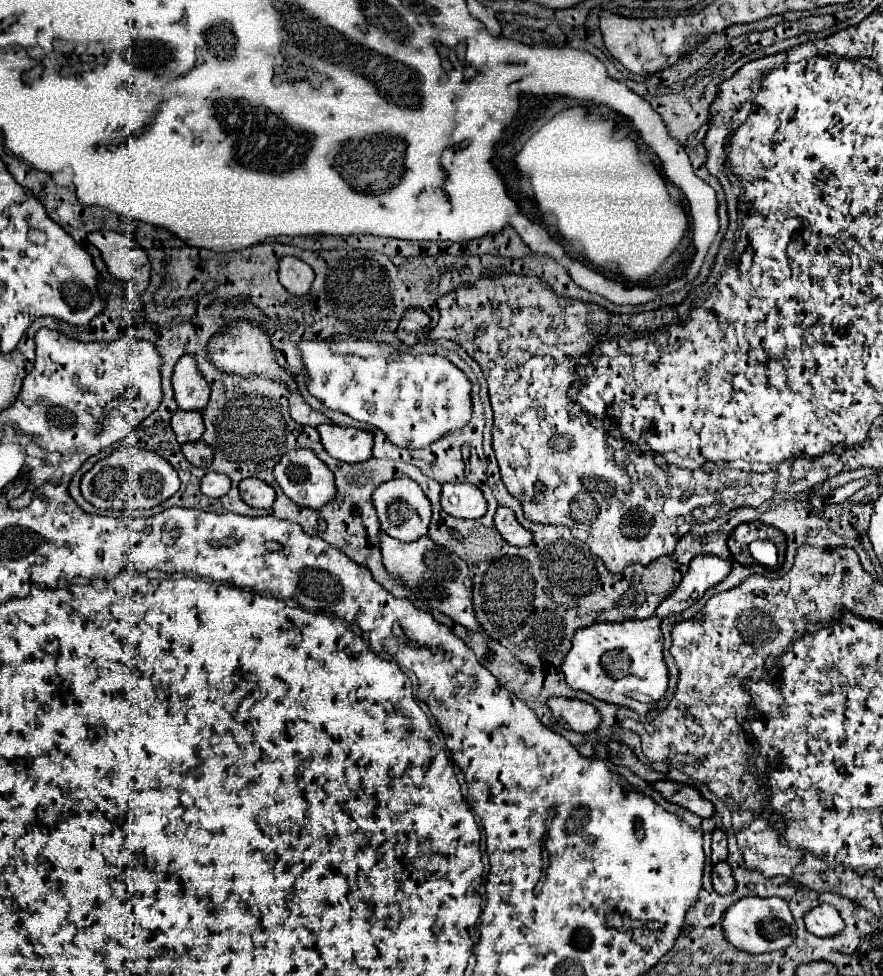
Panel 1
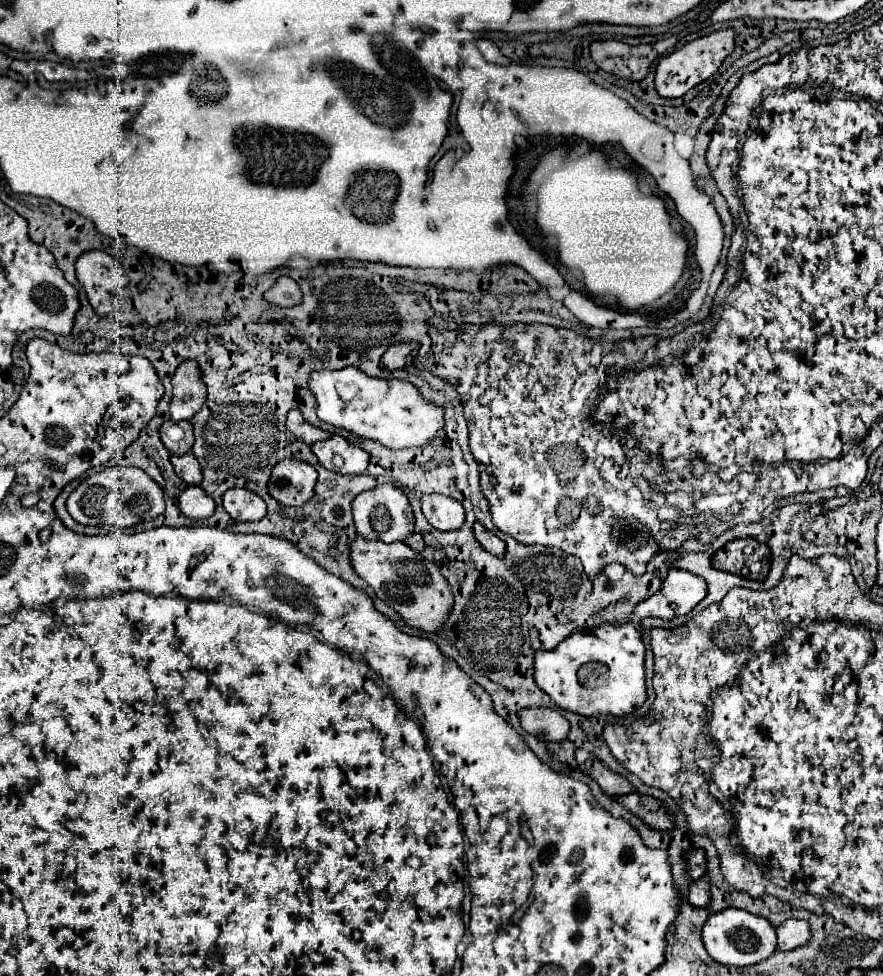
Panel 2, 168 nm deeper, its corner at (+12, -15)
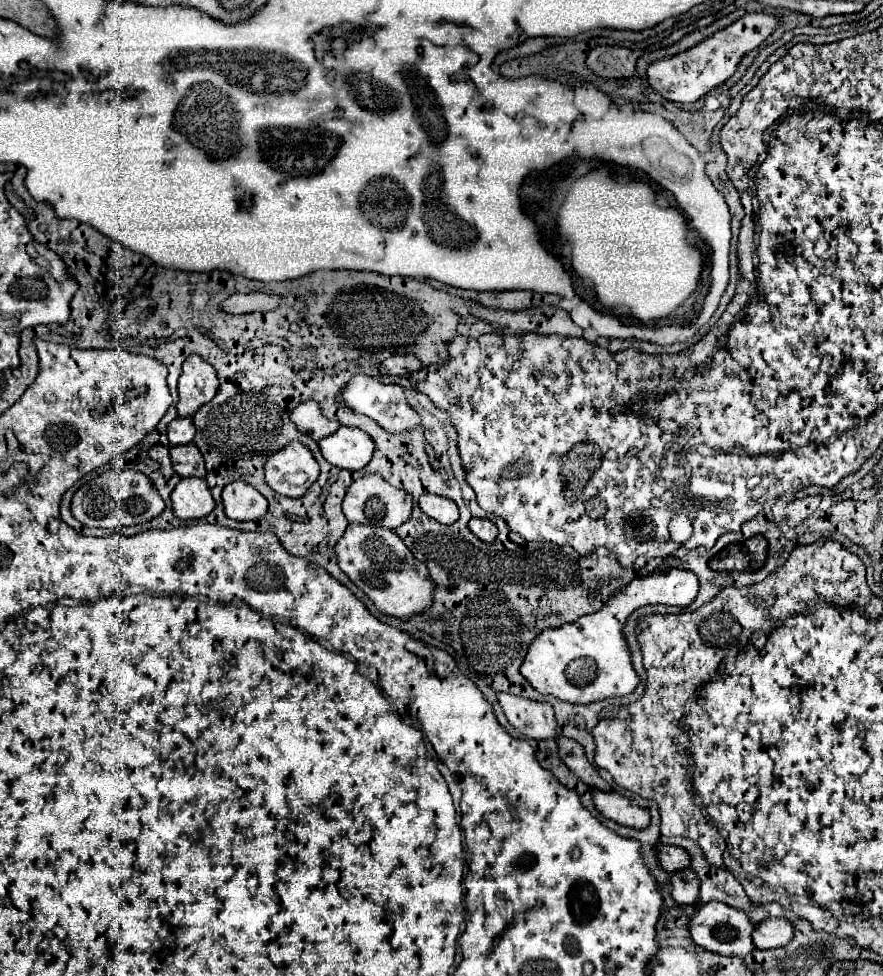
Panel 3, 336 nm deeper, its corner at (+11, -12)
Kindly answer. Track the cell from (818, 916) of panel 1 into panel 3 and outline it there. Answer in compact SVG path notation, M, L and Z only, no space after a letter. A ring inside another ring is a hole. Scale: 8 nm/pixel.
M768 918L756 926L752 938L760 950L780 948L794 938L794 924L790 924L786 918Z

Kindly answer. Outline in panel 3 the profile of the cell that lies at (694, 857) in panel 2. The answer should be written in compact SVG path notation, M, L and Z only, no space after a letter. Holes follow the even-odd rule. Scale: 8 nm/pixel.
M658 846L658 858L666 872L674 874L690 866L690 854L678 846Z

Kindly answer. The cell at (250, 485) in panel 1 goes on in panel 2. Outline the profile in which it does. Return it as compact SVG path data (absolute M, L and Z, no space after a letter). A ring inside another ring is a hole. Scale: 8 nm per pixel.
M229 489L229 491L225 491L223 509L235 521L261 521L267 513L265 501L249 489Z

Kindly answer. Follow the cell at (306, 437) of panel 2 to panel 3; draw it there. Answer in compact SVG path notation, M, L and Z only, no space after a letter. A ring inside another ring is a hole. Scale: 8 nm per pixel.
M308 400L298 404L292 414L290 420L296 424L296 428L300 428L300 432L312 436L312 440L322 440L324 436L332 434L336 428L340 428L340 424L336 420L328 420L326 416L322 416L320 408L316 402Z

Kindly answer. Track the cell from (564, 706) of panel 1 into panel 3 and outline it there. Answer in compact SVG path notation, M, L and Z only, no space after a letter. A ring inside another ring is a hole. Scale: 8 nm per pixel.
M498 694L500 706L508 722L526 738L548 740L556 738L556 718L548 702L534 702L528 698L516 698L512 694Z

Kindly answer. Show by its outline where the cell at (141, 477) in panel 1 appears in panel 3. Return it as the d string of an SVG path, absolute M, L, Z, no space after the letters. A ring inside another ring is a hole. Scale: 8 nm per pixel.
M108 470L92 480L88 480L82 488L76 490L72 498L72 516L92 528L118 528L144 524L156 518L164 510L164 500L154 488L152 480L138 470Z

